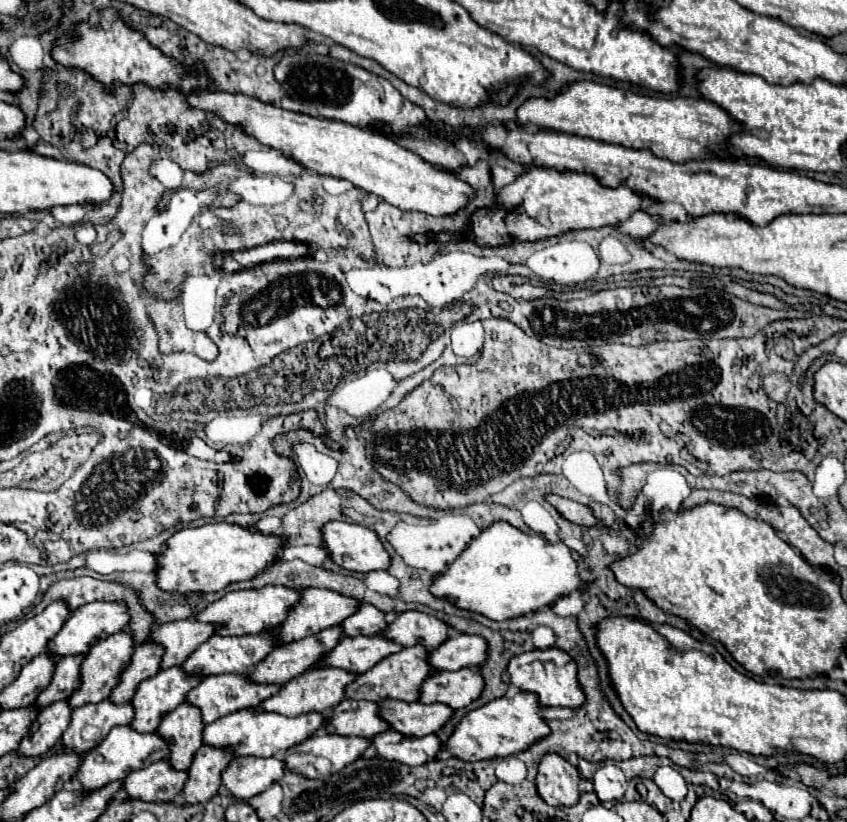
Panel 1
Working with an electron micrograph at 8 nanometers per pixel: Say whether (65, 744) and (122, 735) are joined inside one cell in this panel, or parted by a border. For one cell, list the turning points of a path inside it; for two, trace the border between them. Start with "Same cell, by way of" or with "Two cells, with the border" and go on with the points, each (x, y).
Two cells, with the border (82, 755), (90, 752), (95, 746), (103, 742), (106, 735), (109, 735), (109, 732), (115, 726), (130, 724)

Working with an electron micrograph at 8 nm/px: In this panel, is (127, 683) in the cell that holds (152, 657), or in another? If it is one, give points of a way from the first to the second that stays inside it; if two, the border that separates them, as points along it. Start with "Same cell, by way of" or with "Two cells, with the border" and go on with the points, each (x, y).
Same cell, by way of (137, 669)

